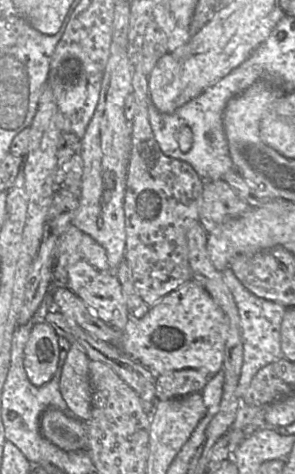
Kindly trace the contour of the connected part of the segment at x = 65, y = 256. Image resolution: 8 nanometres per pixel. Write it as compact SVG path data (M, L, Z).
M73 225L58 235L56 255L54 265L58 267L69 267L84 260L97 270L110 272L105 249Z

